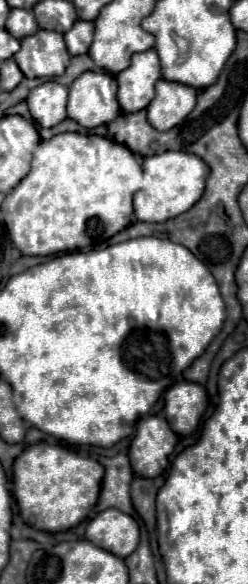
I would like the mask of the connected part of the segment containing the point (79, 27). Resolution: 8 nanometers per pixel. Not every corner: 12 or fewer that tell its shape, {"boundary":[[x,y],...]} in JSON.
{"boundary":[[78,20],[64,34],[72,56],[86,54],[94,22]]}

